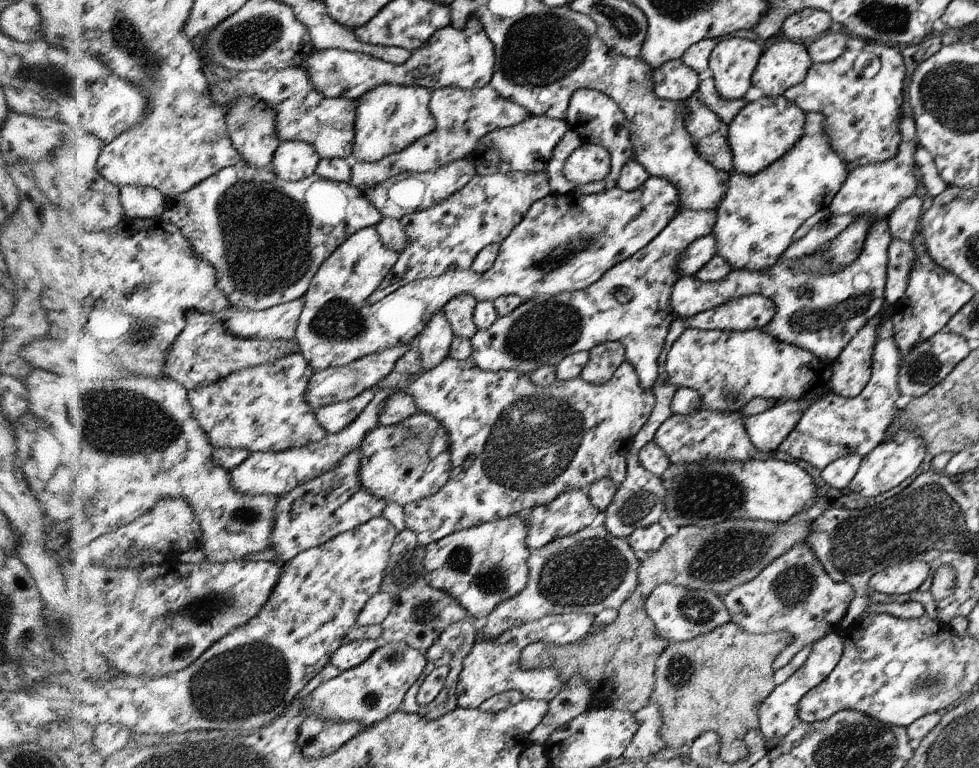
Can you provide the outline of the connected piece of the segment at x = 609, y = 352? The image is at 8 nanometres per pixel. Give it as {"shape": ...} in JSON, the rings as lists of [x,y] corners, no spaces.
{"shape":[[[606,341],[591,348],[590,360],[579,374],[590,384],[607,383],[612,375],[626,362],[626,348],[621,342]]]}

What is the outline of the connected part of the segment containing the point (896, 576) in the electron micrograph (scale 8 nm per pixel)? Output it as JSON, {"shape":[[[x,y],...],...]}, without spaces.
{"shape":[[[902,561],[876,574],[871,580],[871,587],[873,591],[886,594],[908,594],[918,590],[931,571],[930,565],[924,561]]]}

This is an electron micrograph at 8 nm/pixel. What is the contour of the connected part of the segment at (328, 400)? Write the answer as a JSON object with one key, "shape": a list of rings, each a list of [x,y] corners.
{"shape":[[[399,344],[385,348],[383,351],[363,356],[361,359],[352,361],[350,364],[339,367],[328,367],[317,371],[312,377],[311,384],[308,387],[308,402],[318,412],[320,407],[337,403],[340,401],[350,400],[358,396],[363,390],[376,389],[380,380],[388,376],[392,371],[399,358],[411,347],[411,344]]]}

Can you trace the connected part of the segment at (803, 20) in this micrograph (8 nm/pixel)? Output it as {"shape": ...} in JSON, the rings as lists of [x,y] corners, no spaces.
{"shape":[[[804,9],[788,15],[782,24],[782,34],[791,41],[814,40],[830,28],[831,13],[817,9]]]}

